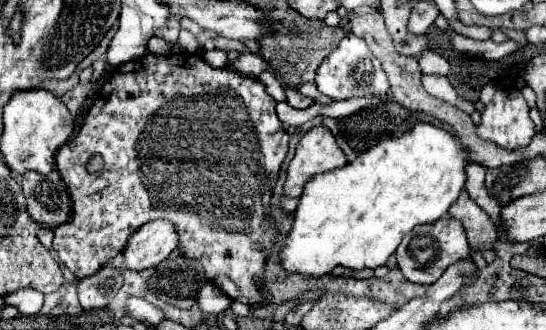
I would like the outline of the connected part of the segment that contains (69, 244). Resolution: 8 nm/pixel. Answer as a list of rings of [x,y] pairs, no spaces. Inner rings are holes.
[[[182,53],[182,55],[168,55],[168,57],[146,55],[144,59],[136,59],[132,63],[120,65],[118,71],[110,77],[110,81],[104,83],[100,99],[86,113],[78,135],[74,139],[70,139],[56,155],[56,167],[60,171],[60,177],[68,185],[68,191],[70,191],[72,203],[74,203],[72,219],[66,225],[58,227],[58,231],[54,231],[54,251],[58,253],[58,261],[62,261],[76,275],[76,279],[90,277],[104,263],[112,261],[118,253],[122,253],[122,249],[126,247],[126,241],[130,239],[130,235],[136,229],[142,227],[142,223],[148,223],[154,219],[168,219],[178,227],[180,247],[182,247],[184,255],[190,259],[196,259],[204,265],[206,279],[212,285],[222,289],[232,301],[240,301],[246,305],[266,303],[258,289],[258,279],[264,271],[266,255],[270,253],[272,239],[276,237],[276,227],[270,225],[272,219],[268,217],[268,207],[270,207],[272,187],[278,179],[280,165],[288,151],[288,133],[282,129],[282,123],[280,123],[274,107],[276,107],[276,101],[264,91],[264,85],[258,79],[244,77],[232,69],[214,69],[198,53]],[[94,155],[100,155],[104,159],[104,169],[100,175],[92,175],[86,169]]]

